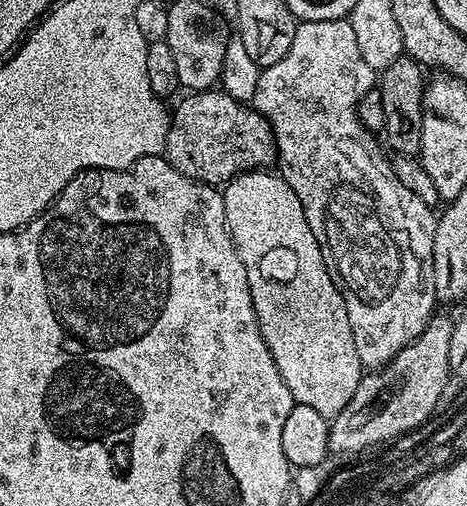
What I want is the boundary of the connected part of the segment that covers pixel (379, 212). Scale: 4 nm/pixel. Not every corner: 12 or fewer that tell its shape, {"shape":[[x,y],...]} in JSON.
{"shape":[[348,18],[301,21],[250,101],[361,367],[438,306],[437,215],[360,122]]}

